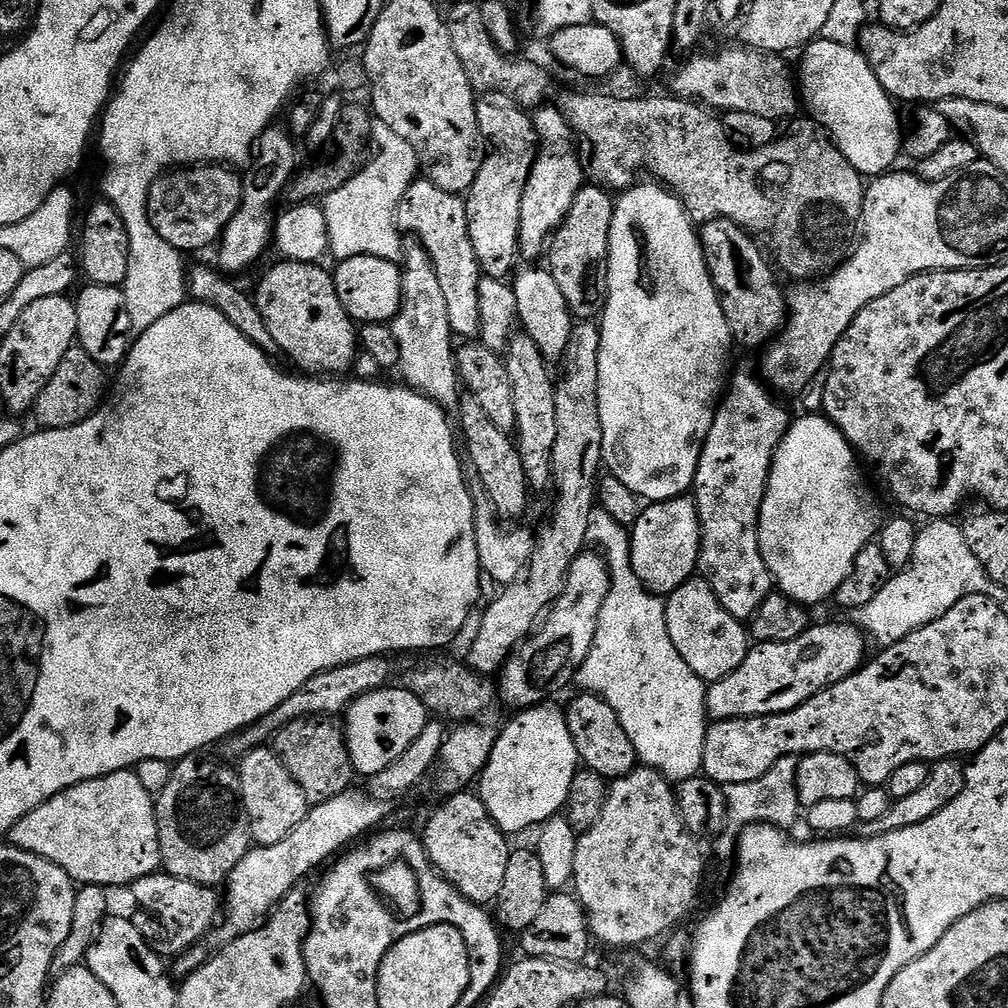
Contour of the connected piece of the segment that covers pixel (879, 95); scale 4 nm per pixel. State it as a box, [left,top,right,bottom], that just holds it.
[798,38,902,178]

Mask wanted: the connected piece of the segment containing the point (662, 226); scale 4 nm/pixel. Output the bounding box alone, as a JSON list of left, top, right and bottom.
[598,182,734,502]

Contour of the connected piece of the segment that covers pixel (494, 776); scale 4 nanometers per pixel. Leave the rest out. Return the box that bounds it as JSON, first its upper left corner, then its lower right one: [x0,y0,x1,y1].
[478,702,581,834]

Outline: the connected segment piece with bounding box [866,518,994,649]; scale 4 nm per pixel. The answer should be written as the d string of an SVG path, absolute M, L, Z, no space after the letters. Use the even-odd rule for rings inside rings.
M932 518L925 523L928 524L925 528L917 531L912 560L889 576L886 586L882 586L882 591L870 602L872 610L884 604L884 636L876 628L867 629L866 636L871 643L873 640L881 649L889 648L914 634L914 630L942 618L942 614L962 602L962 598L993 591L992 581L966 542L963 527L952 522L948 518Z

